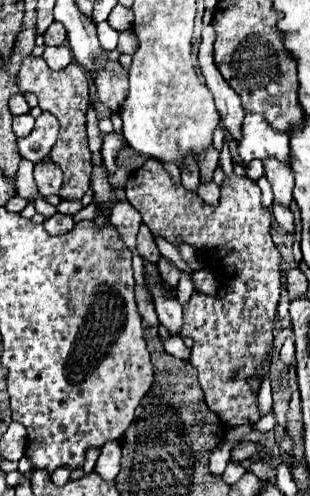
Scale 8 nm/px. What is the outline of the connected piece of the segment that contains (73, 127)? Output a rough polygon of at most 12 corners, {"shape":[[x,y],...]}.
{"shape":[[25,56],[19,92],[35,92],[60,123],[51,160],[61,198],[81,200],[91,182],[85,114],[89,80],[76,63],[51,70]]}

